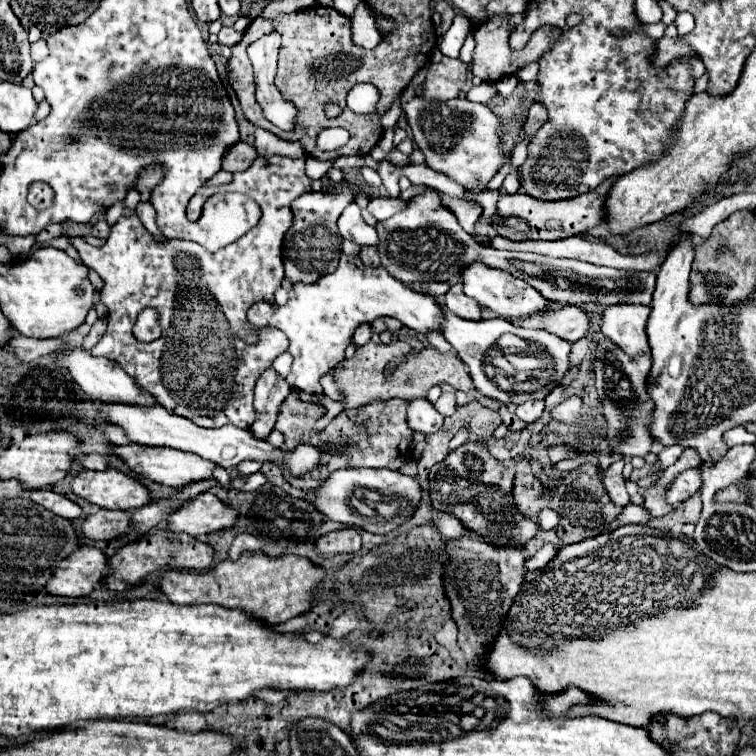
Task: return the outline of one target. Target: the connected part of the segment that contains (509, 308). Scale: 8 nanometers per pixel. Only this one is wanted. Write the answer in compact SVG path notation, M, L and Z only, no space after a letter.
M471 262L469 268L465 268L465 272L461 272L461 276L463 276L463 292L469 298L477 300L479 306L491 308L501 318L533 316L533 314L539 314L543 306L551 304L533 286L529 286L521 278L515 278L515 276L503 272L503 270L497 270L497 268L489 268L483 262Z

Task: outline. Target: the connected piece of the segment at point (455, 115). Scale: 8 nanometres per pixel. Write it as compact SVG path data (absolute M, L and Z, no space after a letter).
M415 96L403 104L403 114L411 126L413 142L423 152L429 168L447 174L455 182L469 186L475 192L485 190L483 184L497 174L497 168L503 162L499 142L501 122L485 104L475 104L465 98L437 102Z

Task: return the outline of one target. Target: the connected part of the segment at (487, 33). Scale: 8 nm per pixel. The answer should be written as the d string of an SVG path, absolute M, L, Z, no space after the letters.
M523 14L509 15L507 20L503 18L489 18L486 20L475 33L476 46L473 52L471 62L471 72L473 76L479 76L483 82L495 82L505 74L515 74L519 68L529 64L521 52L513 52L508 45L509 34L512 26L518 26L523 22Z

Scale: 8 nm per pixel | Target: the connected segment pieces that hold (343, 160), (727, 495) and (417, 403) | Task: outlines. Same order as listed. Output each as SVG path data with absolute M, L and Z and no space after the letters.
M370 155L365 156L341 156L341 158L337 158L335 162L333 162L333 166L335 168L354 168L354 167L363 167L368 166L375 171L378 168L378 162L375 161Z
M737 484L721 490L721 492L717 494L717 500L723 500L723 502L747 502L745 492L741 492L741 490L737 488Z
M417 398L409 402L407 418L409 418L411 430L423 432L423 434L435 434L443 426L443 416L425 398Z

